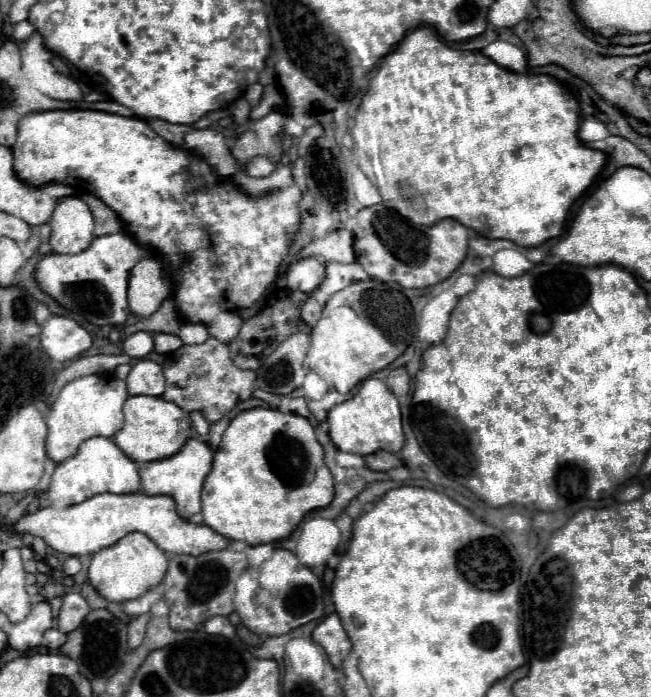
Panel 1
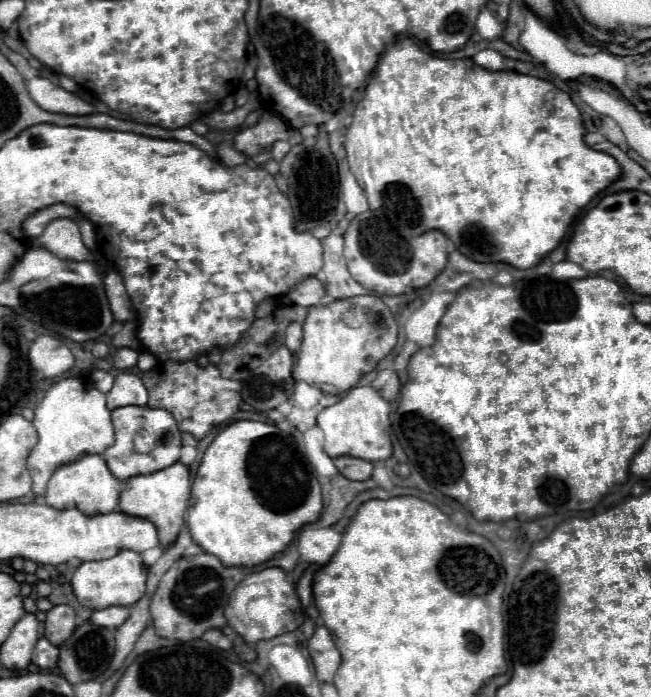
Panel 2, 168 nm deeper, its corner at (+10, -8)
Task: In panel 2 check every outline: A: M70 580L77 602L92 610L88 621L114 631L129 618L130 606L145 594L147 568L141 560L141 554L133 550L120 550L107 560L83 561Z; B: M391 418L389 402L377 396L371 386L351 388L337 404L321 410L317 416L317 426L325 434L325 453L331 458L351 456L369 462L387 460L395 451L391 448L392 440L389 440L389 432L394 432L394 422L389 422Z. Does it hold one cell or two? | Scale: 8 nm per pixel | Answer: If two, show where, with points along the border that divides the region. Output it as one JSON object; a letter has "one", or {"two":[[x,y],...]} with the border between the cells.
{"A":{"two":[[129,607],[110,605],[92,611]]},"B":"one"}

